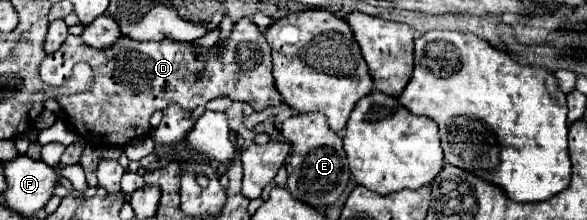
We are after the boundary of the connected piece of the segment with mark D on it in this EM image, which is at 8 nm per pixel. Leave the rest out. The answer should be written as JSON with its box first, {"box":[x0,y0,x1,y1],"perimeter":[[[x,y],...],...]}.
{"box":[39,17,281,147],"perimeter":[[[247,17],[239,19],[233,25],[231,37],[227,41],[223,41],[221,45],[207,47],[207,49],[197,47],[195,43],[181,43],[181,41],[159,41],[159,43],[131,41],[131,37],[123,37],[123,35],[119,37],[119,41],[115,41],[113,47],[91,49],[89,45],[81,41],[81,37],[67,35],[61,49],[43,59],[41,69],[39,69],[43,83],[63,85],[63,77],[69,79],[73,67],[81,61],[91,65],[95,73],[93,85],[83,93],[59,97],[57,101],[65,117],[69,119],[71,127],[77,131],[77,135],[83,137],[91,145],[103,143],[103,145],[123,147],[129,141],[147,137],[151,133],[151,123],[149,123],[151,115],[157,109],[165,109],[173,103],[187,111],[193,111],[199,105],[207,105],[211,99],[217,99],[217,97],[229,97],[231,101],[243,101],[243,103],[259,105],[259,107],[281,105],[281,95],[275,89],[273,75],[271,75],[271,47],[267,45],[263,31]]]}

